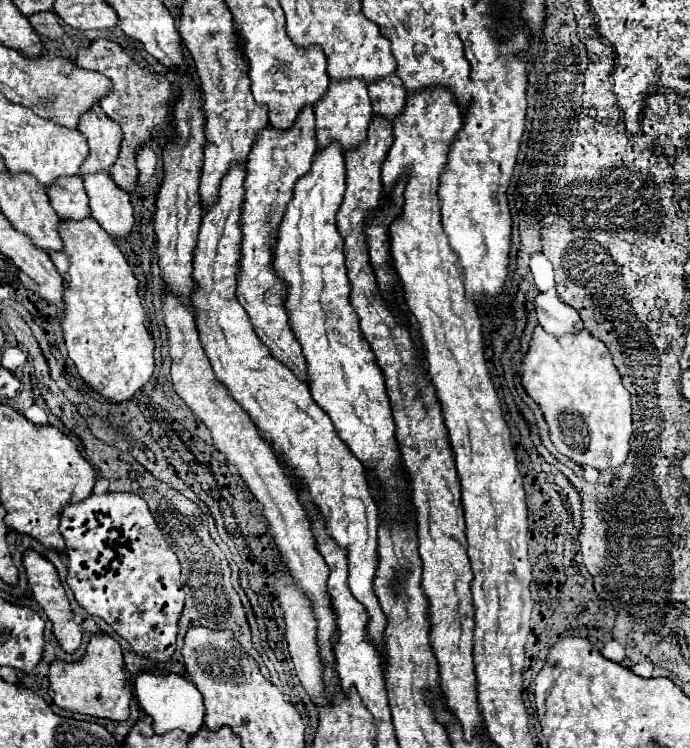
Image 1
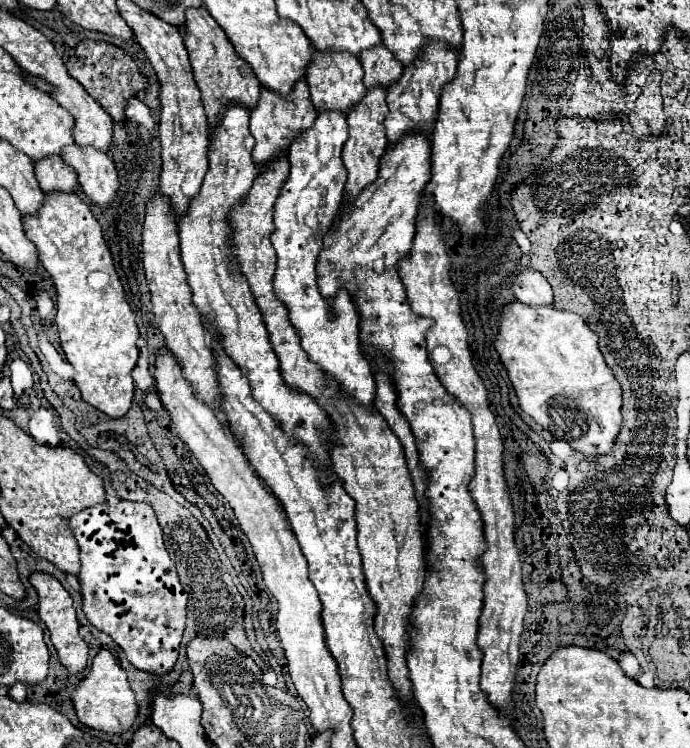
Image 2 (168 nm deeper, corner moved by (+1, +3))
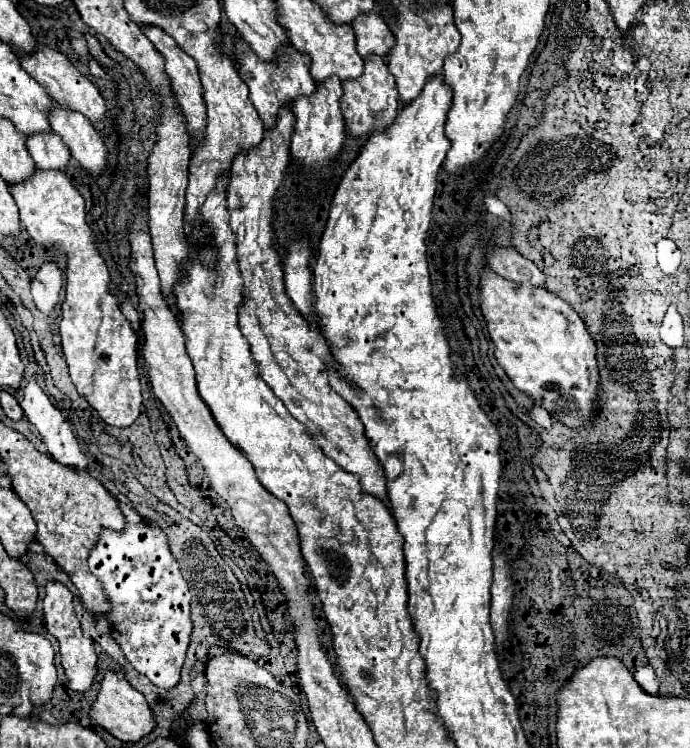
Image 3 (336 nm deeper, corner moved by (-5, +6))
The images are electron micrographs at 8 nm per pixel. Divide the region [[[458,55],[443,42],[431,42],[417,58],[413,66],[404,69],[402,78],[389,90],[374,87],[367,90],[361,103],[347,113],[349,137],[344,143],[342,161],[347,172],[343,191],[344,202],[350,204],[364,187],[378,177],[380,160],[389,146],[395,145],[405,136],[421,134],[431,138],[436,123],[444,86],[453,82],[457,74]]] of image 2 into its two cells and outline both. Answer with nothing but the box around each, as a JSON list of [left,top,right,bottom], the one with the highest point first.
[[384,42,458,146],[342,86,389,204]]

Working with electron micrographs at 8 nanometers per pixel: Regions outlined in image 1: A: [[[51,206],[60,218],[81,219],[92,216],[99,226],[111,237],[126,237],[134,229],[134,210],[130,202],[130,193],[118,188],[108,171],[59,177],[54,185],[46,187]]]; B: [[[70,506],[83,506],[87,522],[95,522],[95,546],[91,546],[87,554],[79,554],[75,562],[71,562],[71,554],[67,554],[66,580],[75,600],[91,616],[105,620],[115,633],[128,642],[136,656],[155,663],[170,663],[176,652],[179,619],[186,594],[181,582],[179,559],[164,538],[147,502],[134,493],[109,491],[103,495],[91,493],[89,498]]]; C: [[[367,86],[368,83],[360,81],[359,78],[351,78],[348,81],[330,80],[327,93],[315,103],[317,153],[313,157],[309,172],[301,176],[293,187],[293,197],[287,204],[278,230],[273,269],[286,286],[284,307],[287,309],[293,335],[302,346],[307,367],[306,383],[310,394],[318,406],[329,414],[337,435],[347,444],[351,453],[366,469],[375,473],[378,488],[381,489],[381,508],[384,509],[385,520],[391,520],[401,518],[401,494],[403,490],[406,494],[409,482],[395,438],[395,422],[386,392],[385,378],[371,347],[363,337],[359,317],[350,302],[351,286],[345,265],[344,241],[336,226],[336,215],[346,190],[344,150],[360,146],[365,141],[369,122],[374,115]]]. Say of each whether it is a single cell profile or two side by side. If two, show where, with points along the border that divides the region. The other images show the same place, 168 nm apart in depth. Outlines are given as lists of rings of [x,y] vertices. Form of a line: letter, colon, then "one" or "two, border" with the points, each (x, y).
A: two, border (82, 176), (87, 196), (90, 215)
B: one
C: two, border (318, 149), (326, 146), (331, 141), (336, 141), (344, 149)

